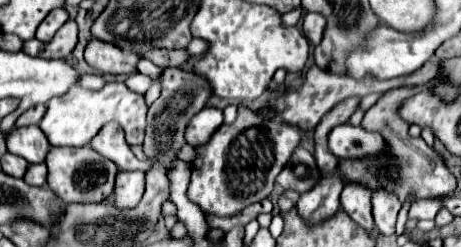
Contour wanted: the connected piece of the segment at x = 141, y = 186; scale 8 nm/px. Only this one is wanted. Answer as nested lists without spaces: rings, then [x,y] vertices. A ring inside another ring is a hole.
[[[119,171],[115,179],[115,205],[135,207],[145,193],[145,173],[143,171]]]

